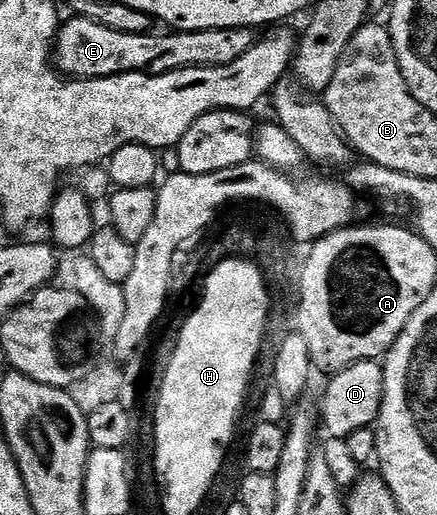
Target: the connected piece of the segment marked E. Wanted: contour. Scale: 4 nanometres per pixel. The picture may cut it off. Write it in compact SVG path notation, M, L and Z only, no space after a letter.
M73 16L70 19L70 22L60 23L51 62L62 75L73 80L114 78L134 72L175 72L192 66L226 66L239 60L239 56L253 47L255 41L254 31L248 26L165 32L169 34L132 34L103 28L103 24L90 18Z

